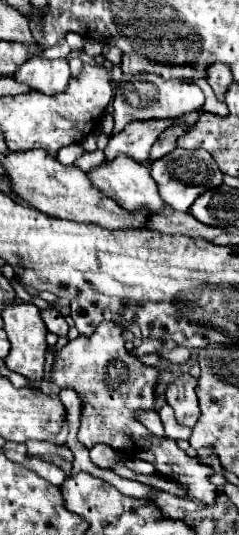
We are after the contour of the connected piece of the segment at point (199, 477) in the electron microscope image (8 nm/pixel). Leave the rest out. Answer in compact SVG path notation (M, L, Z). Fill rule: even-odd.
M100 324L94 334L78 336L70 340L60 352L54 356L52 364L52 380L60 388L74 388L80 398L86 400L82 410L82 424L78 430L78 440L92 448L94 444L106 444L116 450L124 450L124 454L132 452L132 458L140 458L144 462L154 464L158 474L184 484L188 496L210 506L216 500L216 486L210 482L212 468L208 464L202 466L196 458L190 458L182 452L174 440L158 438L150 434L140 422L134 420L134 412L138 408L152 410L156 406L154 386L158 382L158 372L152 366L142 364L138 358L126 350L124 326L120 324Z

